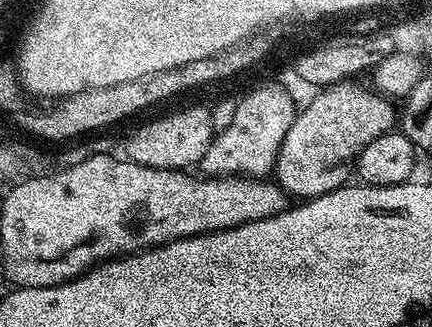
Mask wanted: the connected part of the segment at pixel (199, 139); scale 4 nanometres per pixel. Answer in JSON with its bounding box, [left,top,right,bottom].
[124,107,214,170]

